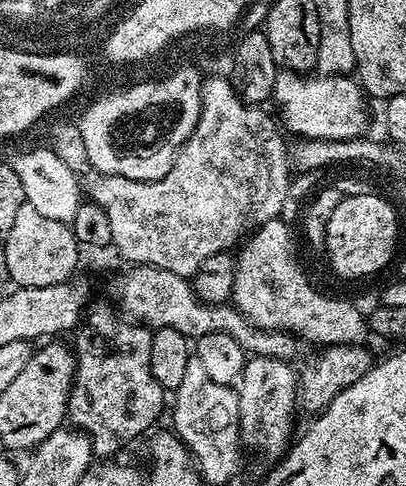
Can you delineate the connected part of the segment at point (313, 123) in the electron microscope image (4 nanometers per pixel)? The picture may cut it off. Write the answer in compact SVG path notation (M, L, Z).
M286 71L276 72L273 101L279 104L279 111L287 123L286 132L296 133L296 138L306 140L349 140L360 136L359 109L351 105L351 81L347 75L300 75Z

